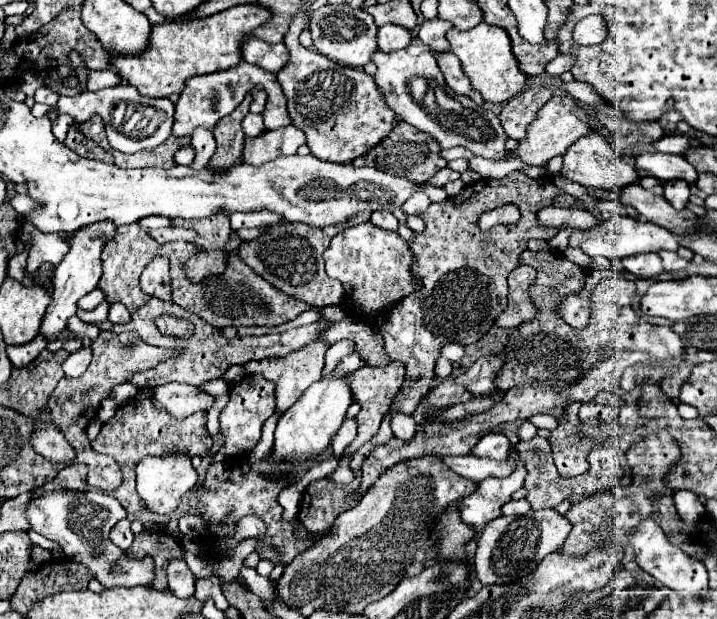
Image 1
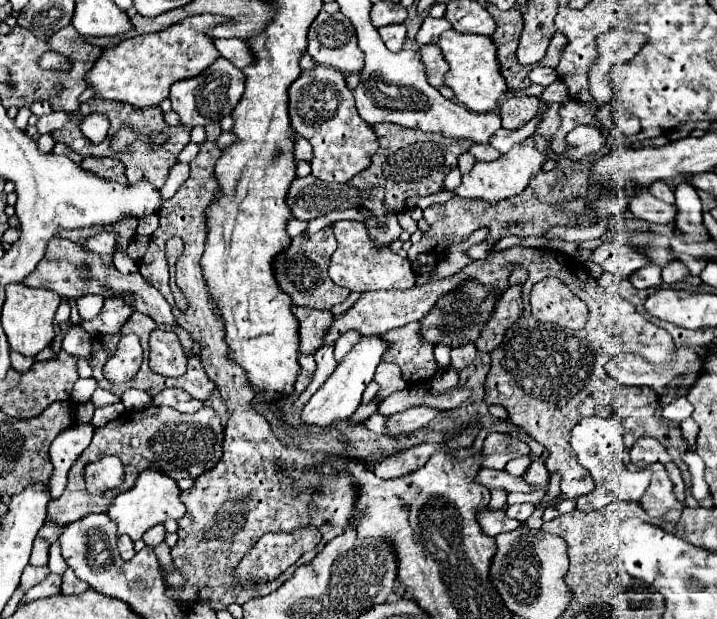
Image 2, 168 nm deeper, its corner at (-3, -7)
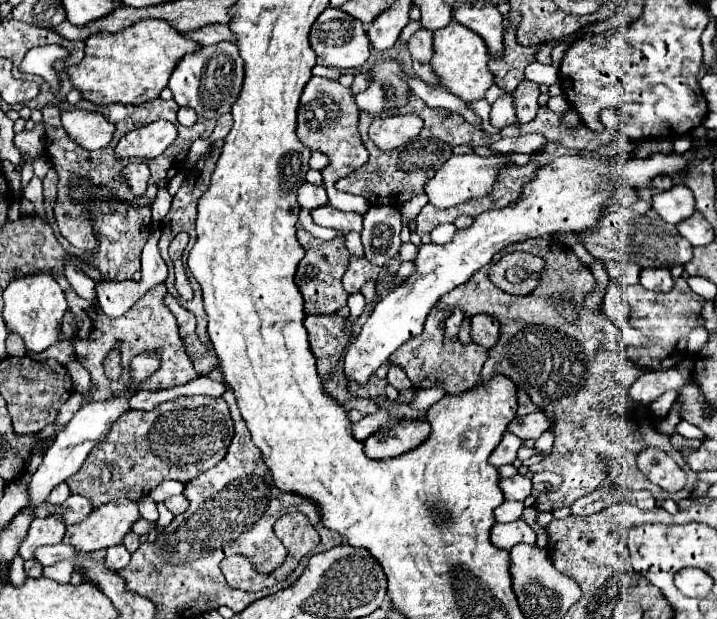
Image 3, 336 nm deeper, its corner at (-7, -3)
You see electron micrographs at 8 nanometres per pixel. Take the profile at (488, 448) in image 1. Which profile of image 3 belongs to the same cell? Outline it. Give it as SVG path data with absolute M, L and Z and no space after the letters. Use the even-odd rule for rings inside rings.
M507 432L503 436L503 440L499 442L499 446L493 450L493 454L489 456L489 462L493 466L503 466L503 464L513 464L515 458L517 458L517 450L523 446L523 440L517 438L515 434Z

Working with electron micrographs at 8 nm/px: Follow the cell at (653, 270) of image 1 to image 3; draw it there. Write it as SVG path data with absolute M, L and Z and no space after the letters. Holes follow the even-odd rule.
M643 268L641 270L641 286L653 292L669 292L673 288L673 276L669 268Z

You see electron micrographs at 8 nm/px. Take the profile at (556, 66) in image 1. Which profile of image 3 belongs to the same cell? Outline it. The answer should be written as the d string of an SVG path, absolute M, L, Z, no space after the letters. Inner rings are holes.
M531 62L527 68L525 68L525 78L527 80L533 80L537 84L555 84L559 82L559 70L555 66L543 66L539 62Z

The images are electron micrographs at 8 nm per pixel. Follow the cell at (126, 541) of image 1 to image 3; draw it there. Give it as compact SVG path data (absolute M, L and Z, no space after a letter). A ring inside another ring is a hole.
M117 544L117 546L107 548L105 564L107 564L107 568L117 572L117 570L121 570L121 568L125 568L129 564L129 558L131 558L131 554L127 552L127 548L123 544Z

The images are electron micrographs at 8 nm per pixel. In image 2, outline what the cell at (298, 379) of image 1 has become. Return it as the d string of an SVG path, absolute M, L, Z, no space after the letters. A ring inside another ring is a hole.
M345 332L345 334L337 340L337 344L333 346L333 348L335 348L335 360L337 360L337 364L339 364L339 360L343 360L345 354L355 346L355 342L359 342L359 338L361 338L359 332Z

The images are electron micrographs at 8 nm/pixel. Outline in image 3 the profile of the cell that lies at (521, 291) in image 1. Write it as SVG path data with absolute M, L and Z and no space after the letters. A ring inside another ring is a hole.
M487 314L473 316L471 318L471 338L475 344L481 344L485 348L495 346L499 338L499 322Z

